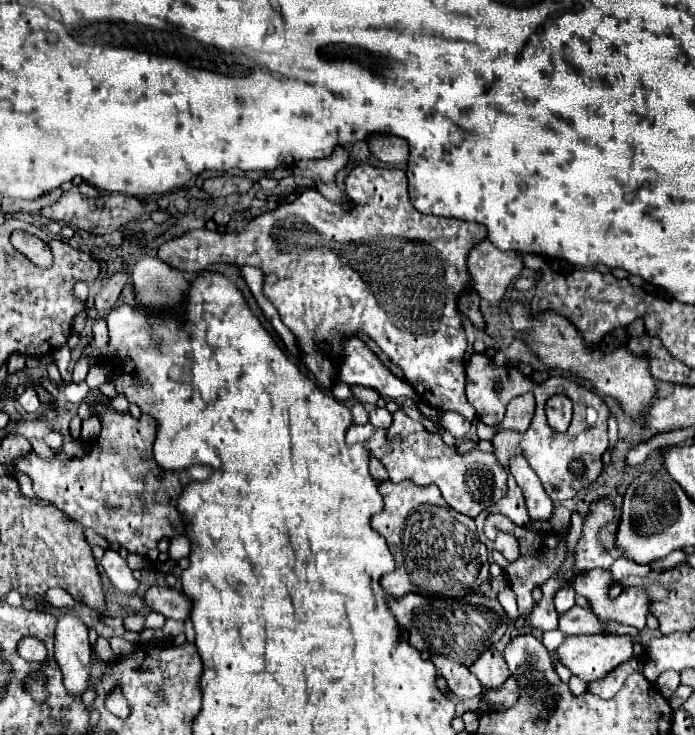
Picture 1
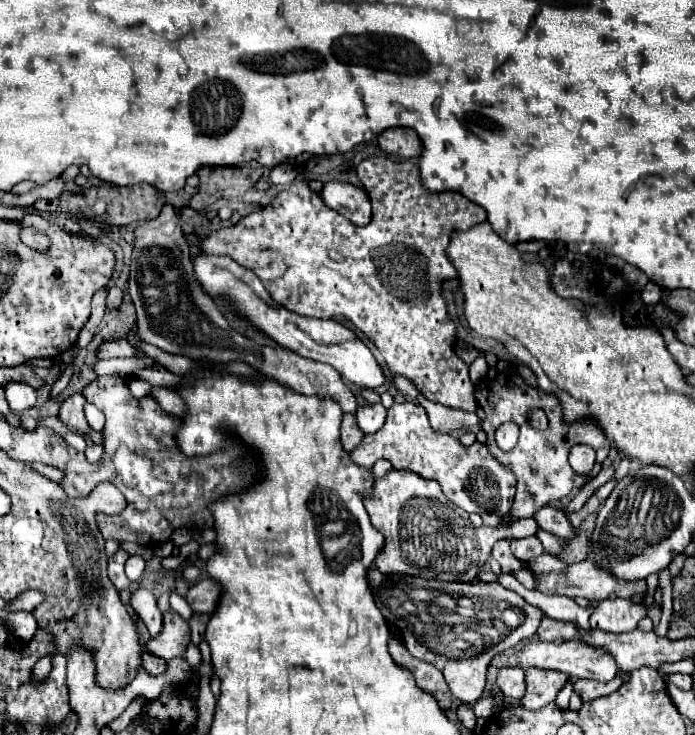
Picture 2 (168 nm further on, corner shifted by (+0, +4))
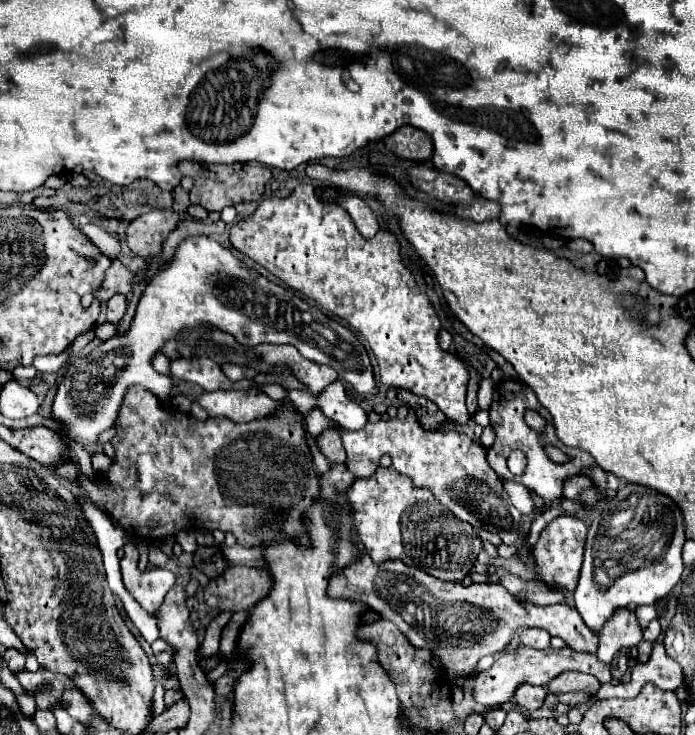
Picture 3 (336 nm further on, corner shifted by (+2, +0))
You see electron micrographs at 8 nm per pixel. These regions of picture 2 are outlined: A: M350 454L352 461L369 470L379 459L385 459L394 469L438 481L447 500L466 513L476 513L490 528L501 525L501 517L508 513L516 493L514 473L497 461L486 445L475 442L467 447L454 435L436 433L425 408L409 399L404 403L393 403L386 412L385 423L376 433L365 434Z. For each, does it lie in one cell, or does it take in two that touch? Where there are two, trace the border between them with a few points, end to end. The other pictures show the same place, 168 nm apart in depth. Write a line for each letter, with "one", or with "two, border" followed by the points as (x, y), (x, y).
A: one

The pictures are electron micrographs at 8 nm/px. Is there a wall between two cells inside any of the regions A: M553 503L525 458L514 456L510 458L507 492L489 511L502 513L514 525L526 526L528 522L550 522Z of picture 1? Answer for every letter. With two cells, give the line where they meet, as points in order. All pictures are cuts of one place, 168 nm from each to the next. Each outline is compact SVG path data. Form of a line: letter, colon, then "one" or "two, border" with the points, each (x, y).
A: two, border (509, 475), (521, 490), (529, 518), (532, 521)

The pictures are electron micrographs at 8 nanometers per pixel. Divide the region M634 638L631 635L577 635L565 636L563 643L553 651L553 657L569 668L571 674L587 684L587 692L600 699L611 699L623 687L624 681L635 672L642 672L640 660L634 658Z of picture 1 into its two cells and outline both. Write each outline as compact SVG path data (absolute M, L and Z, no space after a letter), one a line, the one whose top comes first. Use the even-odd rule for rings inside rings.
M596 633L596 635L565 636L563 643L552 654L559 663L569 668L572 675L588 684L606 677L618 665L634 658L633 644L634 638L630 634L604 635Z
M637 658L628 659L624 664L618 665L606 677L587 684L587 692L594 693L600 699L611 699L623 687L624 681L635 672L642 672L643 666Z

